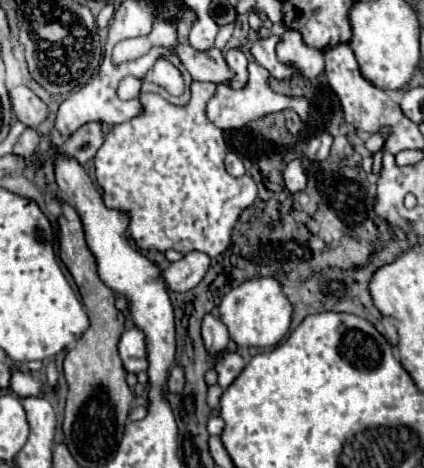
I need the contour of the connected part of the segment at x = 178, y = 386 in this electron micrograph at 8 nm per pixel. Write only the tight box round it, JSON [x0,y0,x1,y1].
[168,367,184,393]

